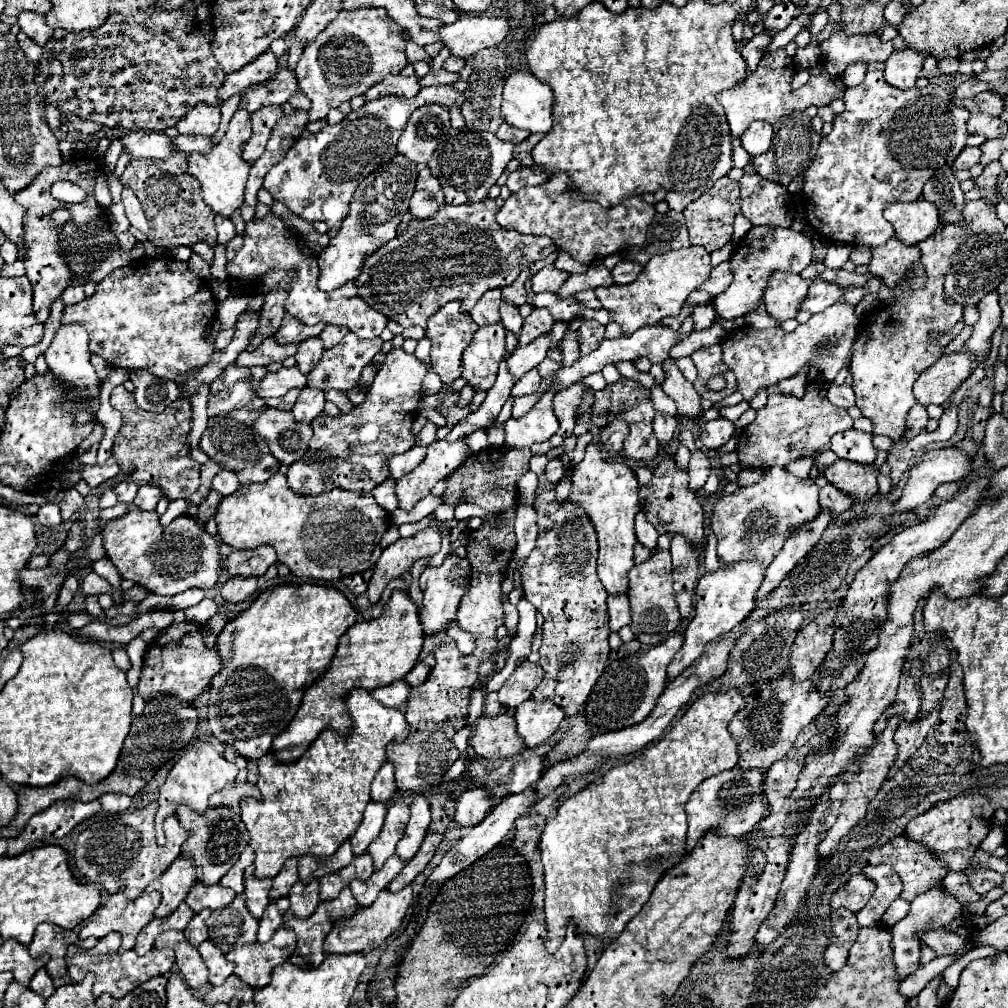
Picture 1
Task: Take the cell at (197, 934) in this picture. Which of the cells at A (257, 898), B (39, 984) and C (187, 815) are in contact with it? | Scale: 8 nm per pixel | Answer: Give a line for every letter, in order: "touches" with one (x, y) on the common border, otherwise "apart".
A: apart
B: apart
C: apart

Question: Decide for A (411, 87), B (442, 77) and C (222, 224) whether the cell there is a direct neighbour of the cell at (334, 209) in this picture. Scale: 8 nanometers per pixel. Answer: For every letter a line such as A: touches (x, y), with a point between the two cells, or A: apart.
A: touches (394, 95)
B: touches (438, 84)
C: apart

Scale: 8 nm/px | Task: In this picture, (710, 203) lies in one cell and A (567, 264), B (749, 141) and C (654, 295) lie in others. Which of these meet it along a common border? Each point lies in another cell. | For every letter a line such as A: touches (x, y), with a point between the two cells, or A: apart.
A: apart
B: apart
C: touches (703, 247)

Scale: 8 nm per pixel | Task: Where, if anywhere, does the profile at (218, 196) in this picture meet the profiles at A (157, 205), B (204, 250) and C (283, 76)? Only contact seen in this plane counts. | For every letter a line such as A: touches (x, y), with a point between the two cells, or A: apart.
A: touches (199, 184)
B: apart
C: touches (245, 109)

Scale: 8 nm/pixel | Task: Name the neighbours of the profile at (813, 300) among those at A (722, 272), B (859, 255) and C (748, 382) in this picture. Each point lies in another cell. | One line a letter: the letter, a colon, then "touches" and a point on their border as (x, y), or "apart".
A: apart
B: apart
C: touches (827, 307)

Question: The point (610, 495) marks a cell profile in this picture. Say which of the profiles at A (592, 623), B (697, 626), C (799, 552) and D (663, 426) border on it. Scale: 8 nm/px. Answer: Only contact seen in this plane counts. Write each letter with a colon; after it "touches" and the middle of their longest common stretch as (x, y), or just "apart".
A: touches (596, 542)
B: apart
C: apart
D: apart

